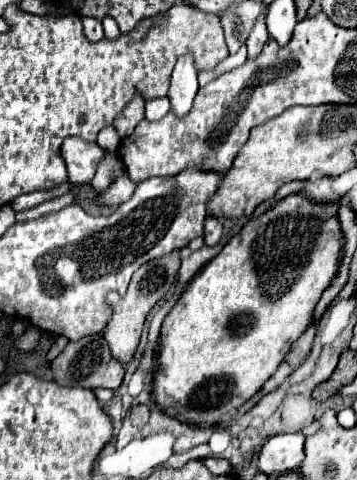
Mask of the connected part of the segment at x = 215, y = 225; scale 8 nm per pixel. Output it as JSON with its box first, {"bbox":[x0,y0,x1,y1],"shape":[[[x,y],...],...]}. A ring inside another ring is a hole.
{"bbox":[204,215,222,245],"shape":[[[208,215],[206,221],[204,221],[204,241],[206,245],[216,245],[222,237],[222,223],[220,219]]]}

